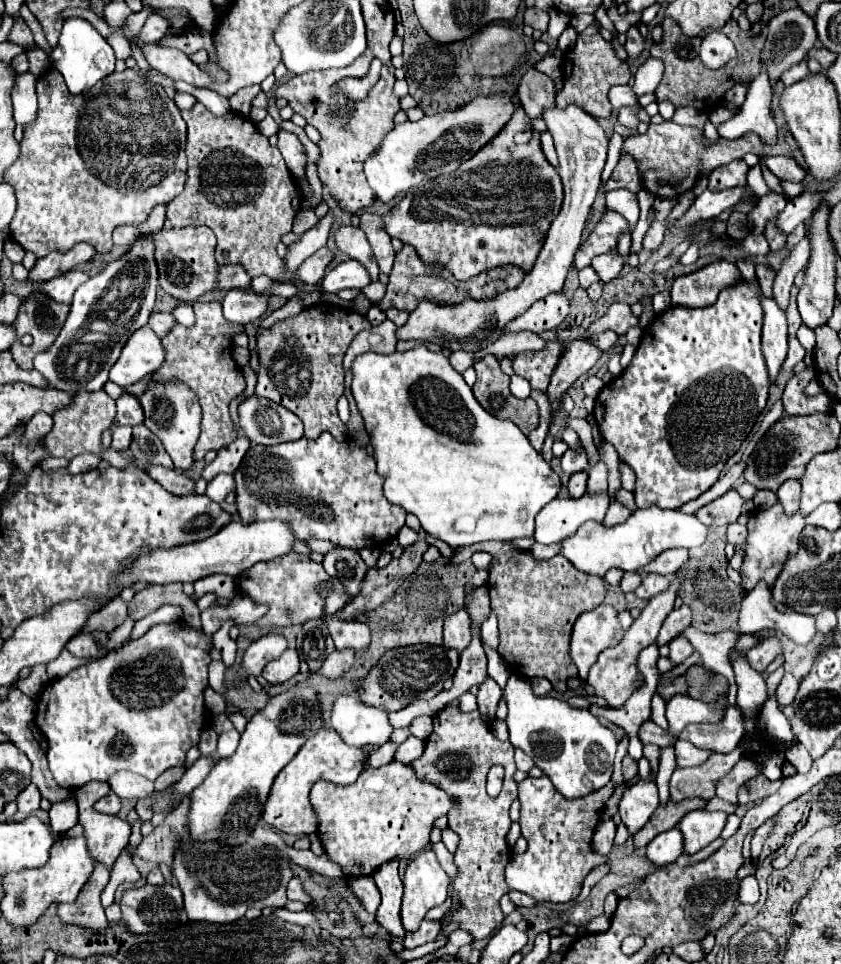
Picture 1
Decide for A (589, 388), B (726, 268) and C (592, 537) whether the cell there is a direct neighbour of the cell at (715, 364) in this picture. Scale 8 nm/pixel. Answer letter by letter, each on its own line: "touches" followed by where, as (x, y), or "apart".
A: touches (600, 391)
B: touches (711, 303)
C: touches (658, 507)

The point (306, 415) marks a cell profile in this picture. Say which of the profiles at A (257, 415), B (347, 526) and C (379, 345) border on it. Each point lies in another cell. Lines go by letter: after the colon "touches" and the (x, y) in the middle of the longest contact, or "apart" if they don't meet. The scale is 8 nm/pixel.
A: touches (284, 407)
B: touches (324, 432)
C: touches (349, 345)

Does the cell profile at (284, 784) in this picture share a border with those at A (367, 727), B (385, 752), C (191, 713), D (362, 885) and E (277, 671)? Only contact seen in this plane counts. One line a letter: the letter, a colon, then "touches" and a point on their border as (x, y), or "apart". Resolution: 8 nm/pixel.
A: touches (343, 739)
B: touches (365, 759)
C: apart
D: apart
E: apart

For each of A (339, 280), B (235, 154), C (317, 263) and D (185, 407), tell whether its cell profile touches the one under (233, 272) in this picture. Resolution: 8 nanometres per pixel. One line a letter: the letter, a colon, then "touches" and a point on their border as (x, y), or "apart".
A: apart
B: touches (241, 264)
C: apart
D: apart

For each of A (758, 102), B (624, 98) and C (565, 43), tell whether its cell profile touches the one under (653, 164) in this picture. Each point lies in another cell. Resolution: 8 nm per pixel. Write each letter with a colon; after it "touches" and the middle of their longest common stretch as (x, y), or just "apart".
A: touches (743, 135)
B: apart
C: apart

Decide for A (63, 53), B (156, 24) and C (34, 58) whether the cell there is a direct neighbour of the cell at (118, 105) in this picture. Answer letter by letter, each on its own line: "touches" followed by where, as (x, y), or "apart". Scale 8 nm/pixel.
A: touches (68, 88)
B: apart
C: touches (44, 71)

